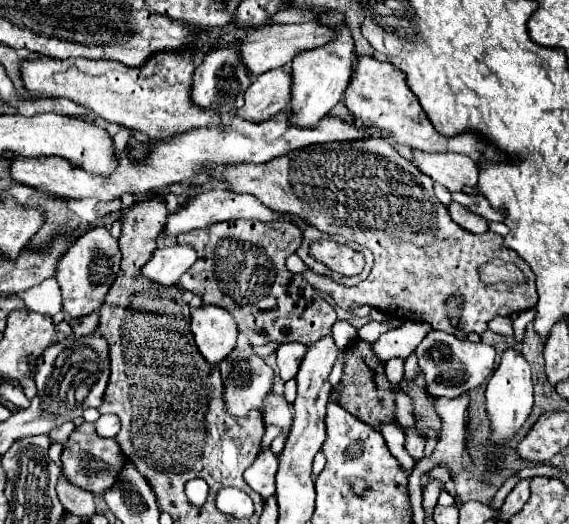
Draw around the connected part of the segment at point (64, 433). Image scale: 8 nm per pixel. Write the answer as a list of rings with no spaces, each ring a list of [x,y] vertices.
[[[68,422],[68,424],[62,424],[60,428],[52,430],[52,432],[50,432],[52,442],[62,442],[62,444],[66,444],[66,440],[70,438],[70,434],[72,434],[72,430],[74,430],[74,428],[76,428],[76,426],[74,426],[74,422]]]

